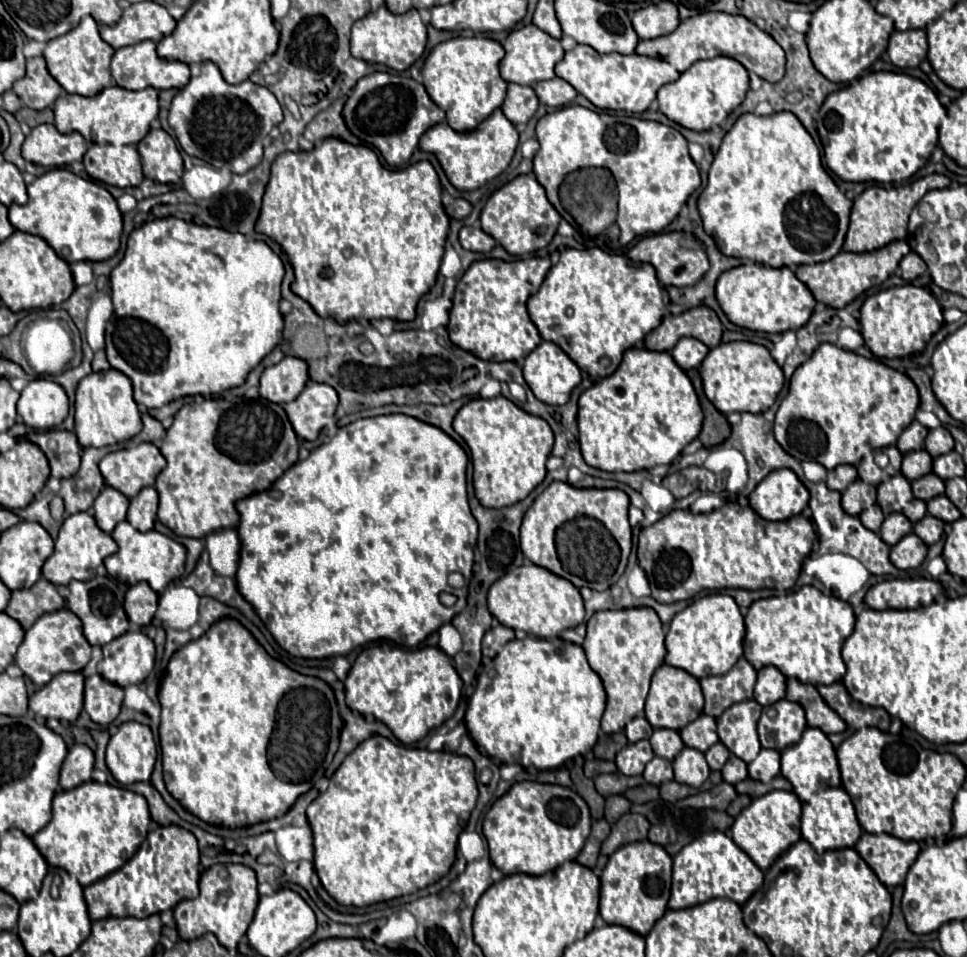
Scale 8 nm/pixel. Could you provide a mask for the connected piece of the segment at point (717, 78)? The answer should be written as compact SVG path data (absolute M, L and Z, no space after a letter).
M716 56L710 60L694 62L676 82L664 84L658 90L660 110L676 124L690 130L708 130L722 124L728 114L744 100L748 92L748 70L734 58Z

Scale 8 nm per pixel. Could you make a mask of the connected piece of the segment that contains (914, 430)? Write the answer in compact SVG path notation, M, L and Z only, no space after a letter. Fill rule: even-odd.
M914 420L898 438L898 450L900 452L912 452L912 450L922 450L924 448L924 440L926 440L928 428L924 428L918 420Z

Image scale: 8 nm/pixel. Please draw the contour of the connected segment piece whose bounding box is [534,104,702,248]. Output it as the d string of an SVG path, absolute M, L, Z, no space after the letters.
M564 106L546 114L536 124L540 150L534 156L536 180L544 186L552 206L564 216L558 188L566 174L578 168L606 168L618 186L618 218L620 230L614 246L624 247L636 236L662 232L680 212L688 196L700 186L700 170L688 154L686 138L666 124L642 120L630 114L598 114L584 106Z

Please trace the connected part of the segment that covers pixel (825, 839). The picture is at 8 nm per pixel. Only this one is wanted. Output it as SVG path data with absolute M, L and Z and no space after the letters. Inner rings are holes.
M824 788L822 792L814 794L808 802L802 804L802 838L812 844L812 848L822 854L826 850L838 848L852 848L862 834L862 826L856 818L854 804L844 788Z

